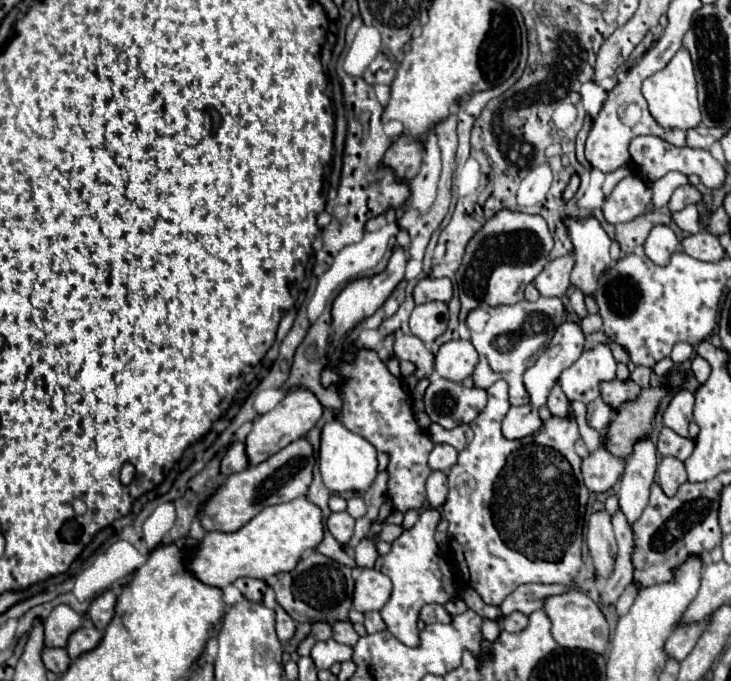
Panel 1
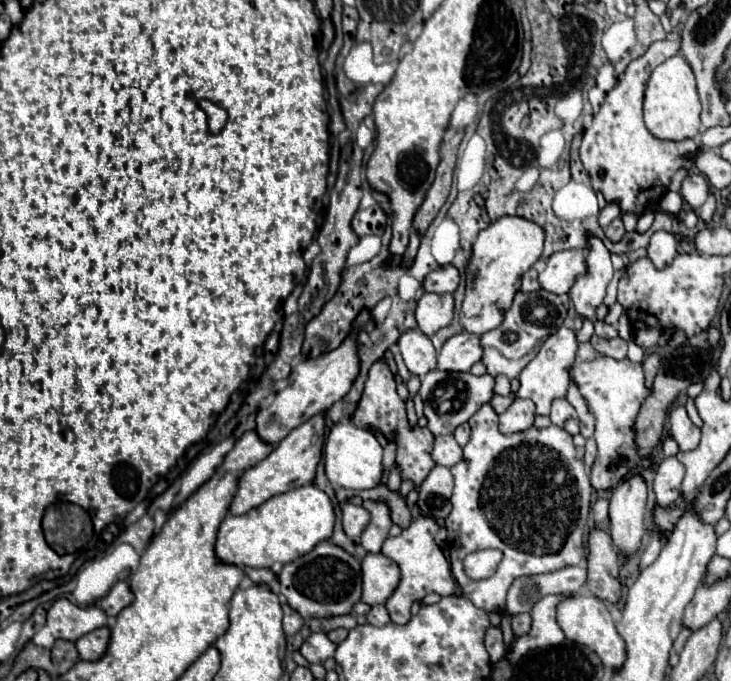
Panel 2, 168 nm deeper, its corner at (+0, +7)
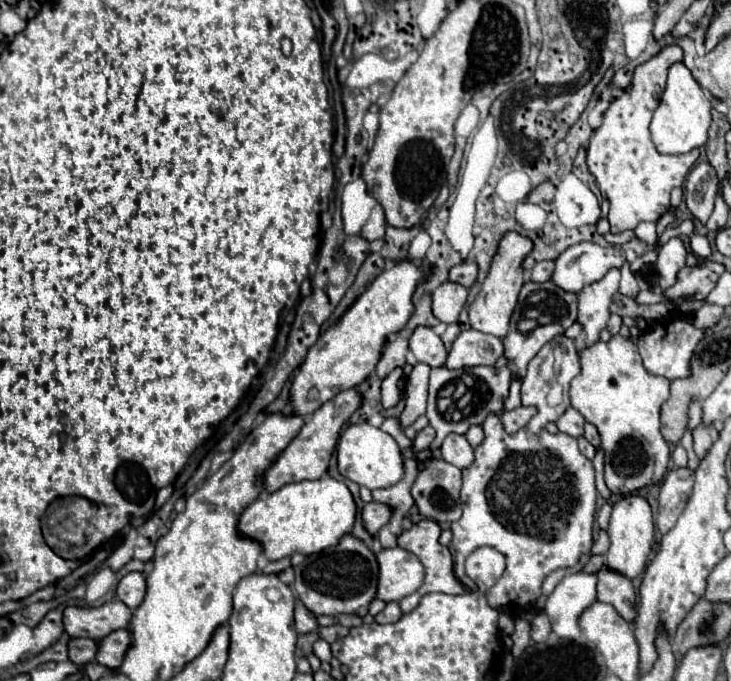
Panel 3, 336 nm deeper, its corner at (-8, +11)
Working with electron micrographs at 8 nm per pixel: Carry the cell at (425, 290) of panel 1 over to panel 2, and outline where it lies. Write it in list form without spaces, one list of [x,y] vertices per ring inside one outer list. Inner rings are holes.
[[[446,265],[446,267],[440,267],[432,273],[428,273],[422,287],[426,293],[454,293],[458,283],[460,283],[460,275],[458,275],[456,267]]]

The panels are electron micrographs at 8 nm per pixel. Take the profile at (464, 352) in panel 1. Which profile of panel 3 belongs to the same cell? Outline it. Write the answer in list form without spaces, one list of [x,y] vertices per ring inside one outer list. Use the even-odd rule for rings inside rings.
[[[466,329],[456,337],[448,353],[446,367],[462,369],[474,365],[494,365],[500,355],[504,355],[502,339],[480,333],[476,329]]]

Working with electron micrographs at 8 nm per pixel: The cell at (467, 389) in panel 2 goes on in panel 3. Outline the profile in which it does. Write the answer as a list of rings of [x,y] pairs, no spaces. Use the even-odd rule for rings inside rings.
[[[436,367],[430,373],[430,397],[426,417],[436,431],[436,439],[432,449],[436,449],[446,435],[460,433],[464,435],[470,425],[482,425],[484,419],[494,413],[504,411],[504,401],[508,397],[508,389],[512,383],[512,373],[508,367],[468,367],[450,371],[446,367]]]

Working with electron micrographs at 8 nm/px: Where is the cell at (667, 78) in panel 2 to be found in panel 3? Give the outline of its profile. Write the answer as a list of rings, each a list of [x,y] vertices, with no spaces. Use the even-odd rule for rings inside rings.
[[[676,63],[668,71],[668,83],[662,93],[660,105],[654,111],[650,133],[656,149],[664,155],[684,155],[692,149],[704,147],[708,141],[708,129],[712,123],[712,105],[710,99],[704,97],[702,87],[684,67],[684,63]]]

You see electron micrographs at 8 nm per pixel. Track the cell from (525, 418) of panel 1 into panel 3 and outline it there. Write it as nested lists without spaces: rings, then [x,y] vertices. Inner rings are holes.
[[[516,407],[512,411],[502,411],[500,421],[502,421],[506,433],[512,435],[512,433],[520,431],[522,427],[526,427],[526,423],[532,419],[534,413],[536,413],[536,409],[532,409],[532,407]]]

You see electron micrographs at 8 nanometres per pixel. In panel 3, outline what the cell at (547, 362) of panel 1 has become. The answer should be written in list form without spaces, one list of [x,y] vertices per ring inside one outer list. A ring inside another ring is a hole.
[[[560,335],[554,337],[548,345],[540,349],[540,353],[528,363],[528,373],[522,379],[522,405],[532,405],[538,413],[528,421],[526,431],[530,435],[538,435],[550,421],[558,421],[558,417],[570,407],[568,401],[568,385],[580,373],[580,359],[574,347],[574,341]]]

